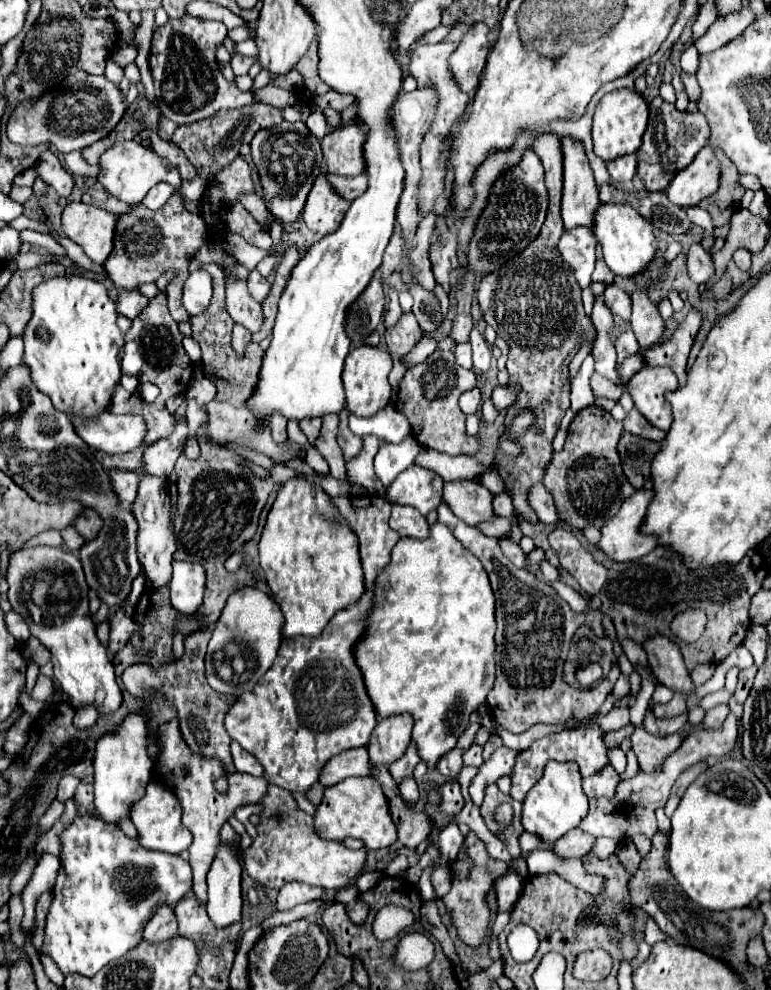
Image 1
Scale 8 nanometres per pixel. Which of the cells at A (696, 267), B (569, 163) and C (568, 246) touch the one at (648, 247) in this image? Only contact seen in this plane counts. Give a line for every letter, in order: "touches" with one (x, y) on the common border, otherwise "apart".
A: apart
B: touches (595, 217)
C: touches (594, 236)

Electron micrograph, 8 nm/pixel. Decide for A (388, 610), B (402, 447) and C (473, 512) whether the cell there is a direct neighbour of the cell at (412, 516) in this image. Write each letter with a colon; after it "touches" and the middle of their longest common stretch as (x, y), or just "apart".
A: touches (417, 539)
B: apart
C: apart

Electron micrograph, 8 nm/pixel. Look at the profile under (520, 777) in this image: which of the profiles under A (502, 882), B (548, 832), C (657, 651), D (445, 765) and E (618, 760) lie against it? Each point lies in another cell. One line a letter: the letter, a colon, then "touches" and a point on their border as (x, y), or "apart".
A: apart
B: touches (543, 770)
C: apart
D: apart
E: touches (608, 757)

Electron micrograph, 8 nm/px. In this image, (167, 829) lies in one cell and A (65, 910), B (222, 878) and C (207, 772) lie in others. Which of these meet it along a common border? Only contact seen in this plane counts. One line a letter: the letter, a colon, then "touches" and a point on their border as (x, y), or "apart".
A: touches (156, 850)
B: apart
C: touches (181, 812)

